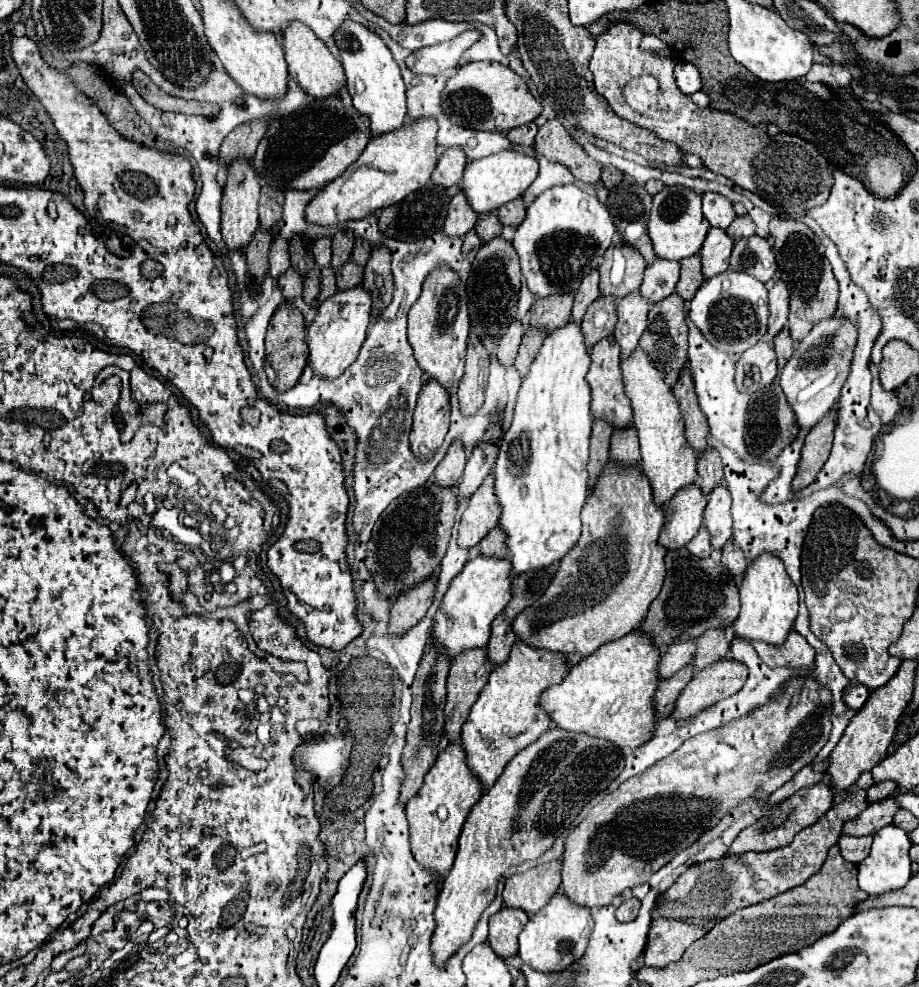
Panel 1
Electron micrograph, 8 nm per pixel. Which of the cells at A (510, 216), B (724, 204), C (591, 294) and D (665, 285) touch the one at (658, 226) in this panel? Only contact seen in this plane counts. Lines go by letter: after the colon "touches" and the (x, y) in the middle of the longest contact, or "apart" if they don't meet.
A: apart
B: touches (704, 214)
C: apart
D: touches (668, 259)

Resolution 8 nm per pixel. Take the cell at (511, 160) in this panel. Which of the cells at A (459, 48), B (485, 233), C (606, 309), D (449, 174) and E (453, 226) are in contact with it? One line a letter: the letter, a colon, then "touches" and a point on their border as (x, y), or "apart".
A: apart
B: touches (488, 211)
C: apart
D: touches (463, 172)
E: touches (468, 202)

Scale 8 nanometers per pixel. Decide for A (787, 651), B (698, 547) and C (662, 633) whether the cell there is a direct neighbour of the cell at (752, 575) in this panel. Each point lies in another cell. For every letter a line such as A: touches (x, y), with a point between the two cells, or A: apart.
A: touches (769, 642)
B: apart
C: touches (739, 602)

